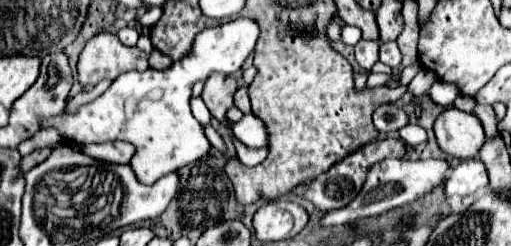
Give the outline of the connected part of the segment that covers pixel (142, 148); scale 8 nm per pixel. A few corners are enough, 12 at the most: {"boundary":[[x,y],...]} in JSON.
{"boundary":[[256,21],[206,27],[166,71],[122,73],[40,127],[136,147],[152,185],[208,155],[192,85],[238,73]]}

